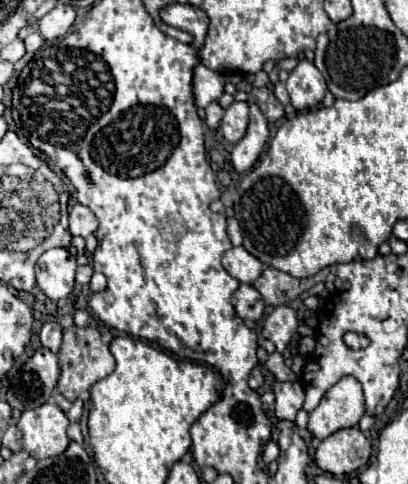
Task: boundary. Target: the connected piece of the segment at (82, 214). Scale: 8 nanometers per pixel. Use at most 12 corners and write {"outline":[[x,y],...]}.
{"outline":[[76,203],[70,233],[88,237],[98,229],[92,209]]}

